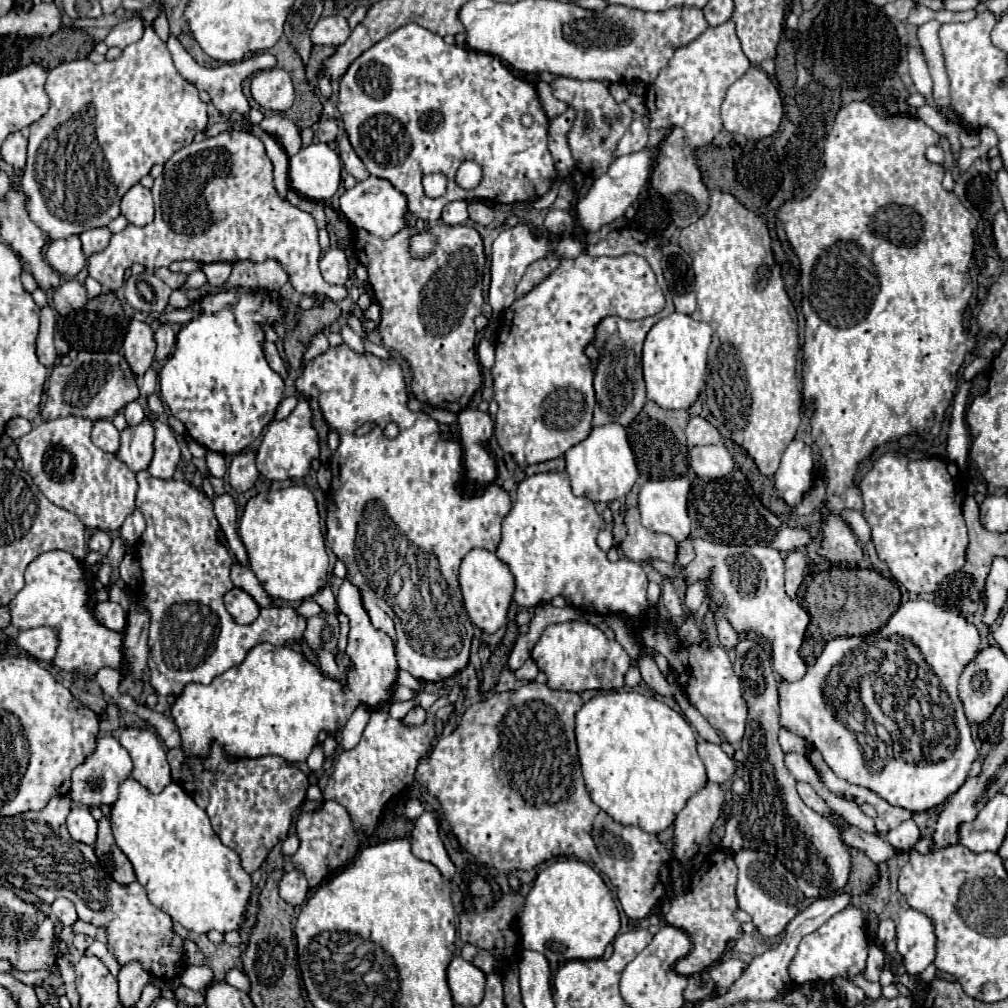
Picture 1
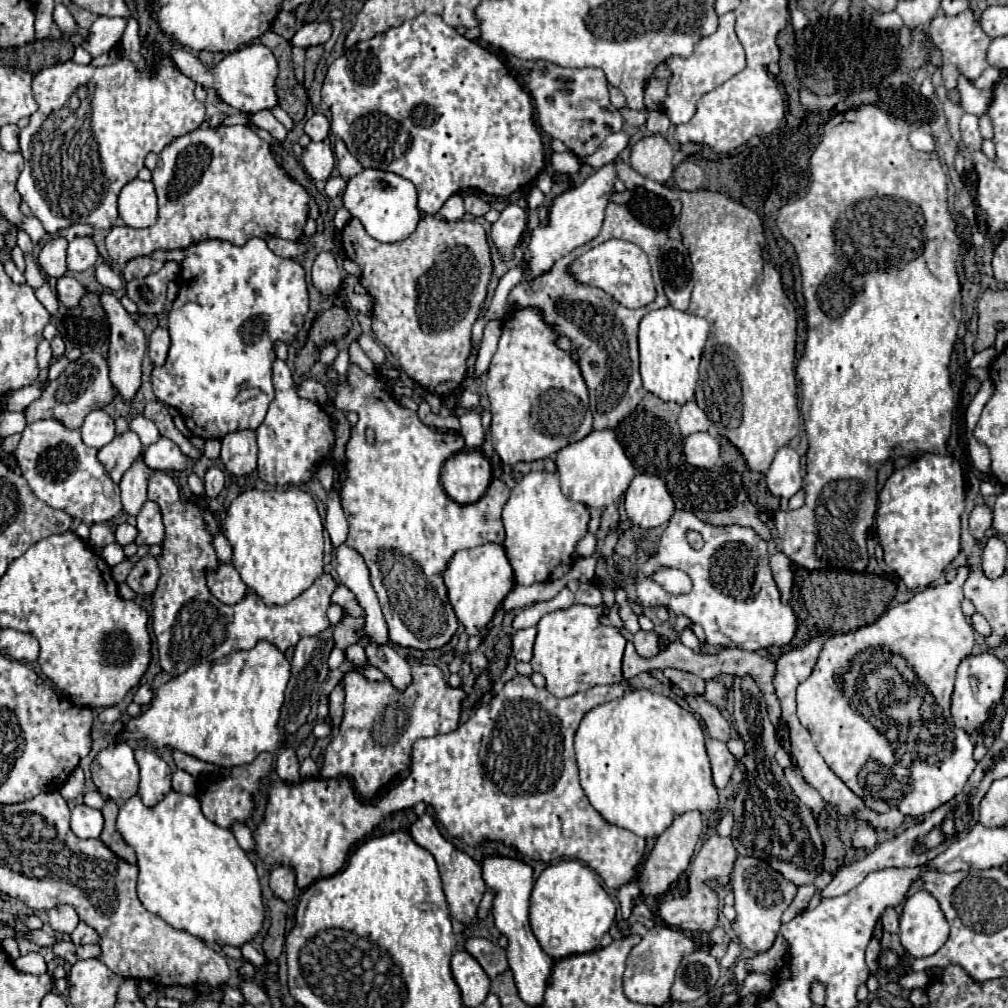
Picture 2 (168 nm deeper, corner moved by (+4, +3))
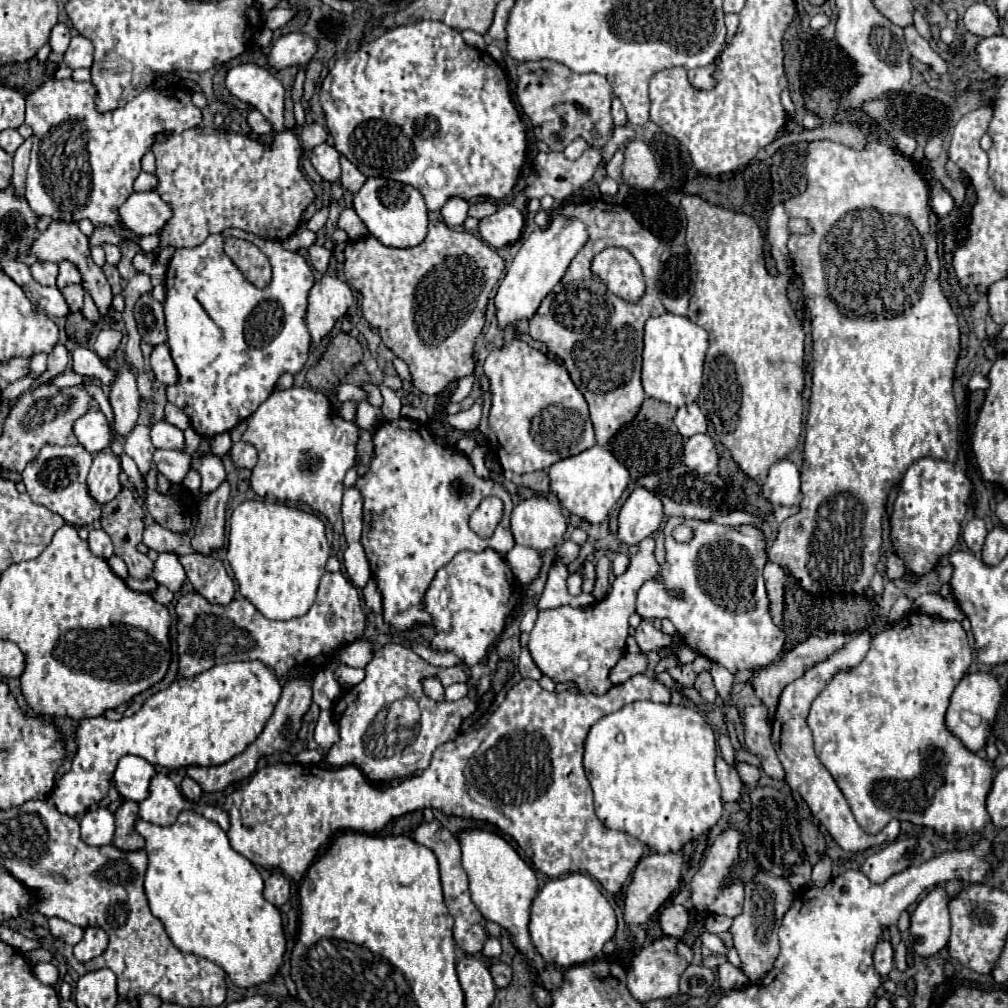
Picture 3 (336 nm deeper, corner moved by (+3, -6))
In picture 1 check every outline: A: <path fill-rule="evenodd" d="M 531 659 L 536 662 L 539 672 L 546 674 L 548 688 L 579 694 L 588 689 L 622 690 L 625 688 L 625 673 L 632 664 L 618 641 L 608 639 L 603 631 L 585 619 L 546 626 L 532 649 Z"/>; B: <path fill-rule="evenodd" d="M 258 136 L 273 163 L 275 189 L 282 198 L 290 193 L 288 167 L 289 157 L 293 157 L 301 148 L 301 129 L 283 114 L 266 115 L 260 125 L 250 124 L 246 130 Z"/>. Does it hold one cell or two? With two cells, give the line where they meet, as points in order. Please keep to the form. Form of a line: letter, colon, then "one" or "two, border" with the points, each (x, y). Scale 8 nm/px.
A: one
B: two, border (258, 125), (283, 148), (288, 158)

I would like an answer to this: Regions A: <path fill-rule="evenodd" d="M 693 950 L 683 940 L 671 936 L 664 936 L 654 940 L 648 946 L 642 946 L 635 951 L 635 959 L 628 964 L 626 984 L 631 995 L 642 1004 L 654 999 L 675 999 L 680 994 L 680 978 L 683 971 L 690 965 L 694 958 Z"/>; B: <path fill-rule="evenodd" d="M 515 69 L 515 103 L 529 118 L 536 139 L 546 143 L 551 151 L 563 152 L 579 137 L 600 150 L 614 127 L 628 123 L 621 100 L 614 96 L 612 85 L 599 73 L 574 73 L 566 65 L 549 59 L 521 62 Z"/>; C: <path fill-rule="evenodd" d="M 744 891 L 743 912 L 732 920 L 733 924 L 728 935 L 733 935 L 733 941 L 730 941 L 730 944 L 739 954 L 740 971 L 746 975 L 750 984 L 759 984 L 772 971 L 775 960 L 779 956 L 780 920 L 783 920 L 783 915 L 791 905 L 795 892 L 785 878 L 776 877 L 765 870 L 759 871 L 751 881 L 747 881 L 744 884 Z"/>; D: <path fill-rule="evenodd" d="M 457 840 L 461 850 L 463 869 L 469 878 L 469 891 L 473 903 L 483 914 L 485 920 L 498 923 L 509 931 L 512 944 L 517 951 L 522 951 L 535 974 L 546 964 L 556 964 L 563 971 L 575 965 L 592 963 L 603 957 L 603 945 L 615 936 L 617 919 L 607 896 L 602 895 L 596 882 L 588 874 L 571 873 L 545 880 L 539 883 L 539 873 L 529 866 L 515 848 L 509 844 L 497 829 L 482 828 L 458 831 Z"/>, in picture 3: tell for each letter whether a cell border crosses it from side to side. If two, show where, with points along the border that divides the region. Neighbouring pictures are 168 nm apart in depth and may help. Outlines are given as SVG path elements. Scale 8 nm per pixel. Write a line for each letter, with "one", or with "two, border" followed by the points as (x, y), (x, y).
A: one
B: two, border (614, 96), (611, 99), (610, 106), (610, 115), (614, 126)
C: one
D: two, border (541, 885), (530, 904), (527, 928), (530, 942), (543, 964)

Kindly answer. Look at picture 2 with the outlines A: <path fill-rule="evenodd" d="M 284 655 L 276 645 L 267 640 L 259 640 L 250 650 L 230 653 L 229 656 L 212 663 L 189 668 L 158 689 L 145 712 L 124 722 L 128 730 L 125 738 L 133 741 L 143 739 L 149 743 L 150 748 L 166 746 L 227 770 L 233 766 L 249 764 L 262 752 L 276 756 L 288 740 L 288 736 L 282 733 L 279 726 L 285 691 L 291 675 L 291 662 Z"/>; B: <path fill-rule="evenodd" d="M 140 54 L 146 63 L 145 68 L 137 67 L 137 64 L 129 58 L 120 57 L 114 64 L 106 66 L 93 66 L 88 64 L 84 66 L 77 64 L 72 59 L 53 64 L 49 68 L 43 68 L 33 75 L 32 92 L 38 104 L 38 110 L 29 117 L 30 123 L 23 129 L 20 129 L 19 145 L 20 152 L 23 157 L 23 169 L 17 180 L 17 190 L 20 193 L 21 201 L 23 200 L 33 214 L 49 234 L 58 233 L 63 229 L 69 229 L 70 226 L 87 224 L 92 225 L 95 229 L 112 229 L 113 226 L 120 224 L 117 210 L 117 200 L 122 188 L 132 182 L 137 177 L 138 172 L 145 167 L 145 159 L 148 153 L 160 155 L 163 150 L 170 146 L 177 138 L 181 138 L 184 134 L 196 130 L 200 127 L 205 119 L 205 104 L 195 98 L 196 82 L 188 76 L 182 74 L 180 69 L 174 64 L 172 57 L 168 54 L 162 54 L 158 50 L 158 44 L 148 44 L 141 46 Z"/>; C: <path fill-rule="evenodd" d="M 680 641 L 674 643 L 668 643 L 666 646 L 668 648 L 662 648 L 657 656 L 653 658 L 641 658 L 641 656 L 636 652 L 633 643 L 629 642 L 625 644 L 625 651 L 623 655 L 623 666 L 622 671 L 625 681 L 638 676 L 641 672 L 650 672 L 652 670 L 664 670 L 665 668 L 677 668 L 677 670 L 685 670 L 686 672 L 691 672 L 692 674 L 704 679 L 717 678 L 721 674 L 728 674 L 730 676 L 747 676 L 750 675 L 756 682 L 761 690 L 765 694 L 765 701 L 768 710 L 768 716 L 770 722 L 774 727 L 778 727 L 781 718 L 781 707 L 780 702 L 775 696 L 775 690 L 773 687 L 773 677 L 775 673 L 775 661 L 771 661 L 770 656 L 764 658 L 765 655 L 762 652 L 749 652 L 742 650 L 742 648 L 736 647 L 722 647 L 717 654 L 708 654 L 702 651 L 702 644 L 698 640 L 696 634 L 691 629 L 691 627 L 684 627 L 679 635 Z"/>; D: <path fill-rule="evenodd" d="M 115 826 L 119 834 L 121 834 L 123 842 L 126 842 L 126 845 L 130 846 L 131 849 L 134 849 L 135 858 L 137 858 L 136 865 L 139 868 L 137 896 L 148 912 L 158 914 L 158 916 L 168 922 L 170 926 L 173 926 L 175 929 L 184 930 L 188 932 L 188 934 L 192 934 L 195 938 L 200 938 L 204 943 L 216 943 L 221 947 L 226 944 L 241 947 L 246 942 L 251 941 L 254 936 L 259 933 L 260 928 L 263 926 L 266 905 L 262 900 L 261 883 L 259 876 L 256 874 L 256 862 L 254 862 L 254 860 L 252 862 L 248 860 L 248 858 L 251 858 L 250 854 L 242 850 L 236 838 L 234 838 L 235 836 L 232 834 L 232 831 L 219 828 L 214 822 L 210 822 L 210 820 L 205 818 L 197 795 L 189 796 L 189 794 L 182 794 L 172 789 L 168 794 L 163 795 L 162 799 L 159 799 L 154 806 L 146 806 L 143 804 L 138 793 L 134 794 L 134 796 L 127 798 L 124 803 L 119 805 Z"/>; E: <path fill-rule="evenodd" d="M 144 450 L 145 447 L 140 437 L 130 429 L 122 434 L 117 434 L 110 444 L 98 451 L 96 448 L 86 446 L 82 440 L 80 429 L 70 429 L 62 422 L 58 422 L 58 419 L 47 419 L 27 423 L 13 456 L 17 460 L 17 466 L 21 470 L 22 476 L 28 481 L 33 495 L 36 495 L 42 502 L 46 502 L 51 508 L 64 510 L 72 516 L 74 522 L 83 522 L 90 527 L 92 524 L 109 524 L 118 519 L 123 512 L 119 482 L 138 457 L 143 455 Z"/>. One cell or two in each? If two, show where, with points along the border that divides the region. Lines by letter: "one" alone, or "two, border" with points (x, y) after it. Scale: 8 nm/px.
A: one
B: one
C: two, border (679, 641), (696, 652), (701, 651)
D: one
E: two, border (99, 451), (97, 459), (104, 466), (107, 473), (118, 483)

